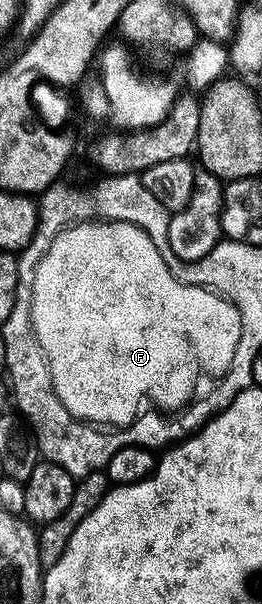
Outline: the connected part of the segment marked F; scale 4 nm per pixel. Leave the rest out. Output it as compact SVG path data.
M120 220L76 222L55 235L49 250L41 258L39 265L35 267L35 277L31 283L31 321L37 342L47 359L53 390L57 394L57 398L61 398L61 402L65 406L65 410L69 410L69 414L96 426L132 424L144 407L144 405L142 406L143 399L152 400L155 403L152 405L159 410L186 408L196 395L195 387L199 384L199 376L221 378L227 373L233 362L233 350L237 347L242 330L241 314L230 301L209 288L186 285L185 282L179 280L170 272L170 268L165 259L161 258L161 254L157 254L157 246L153 246L153 238L149 238L149 234L145 234L145 230Z

